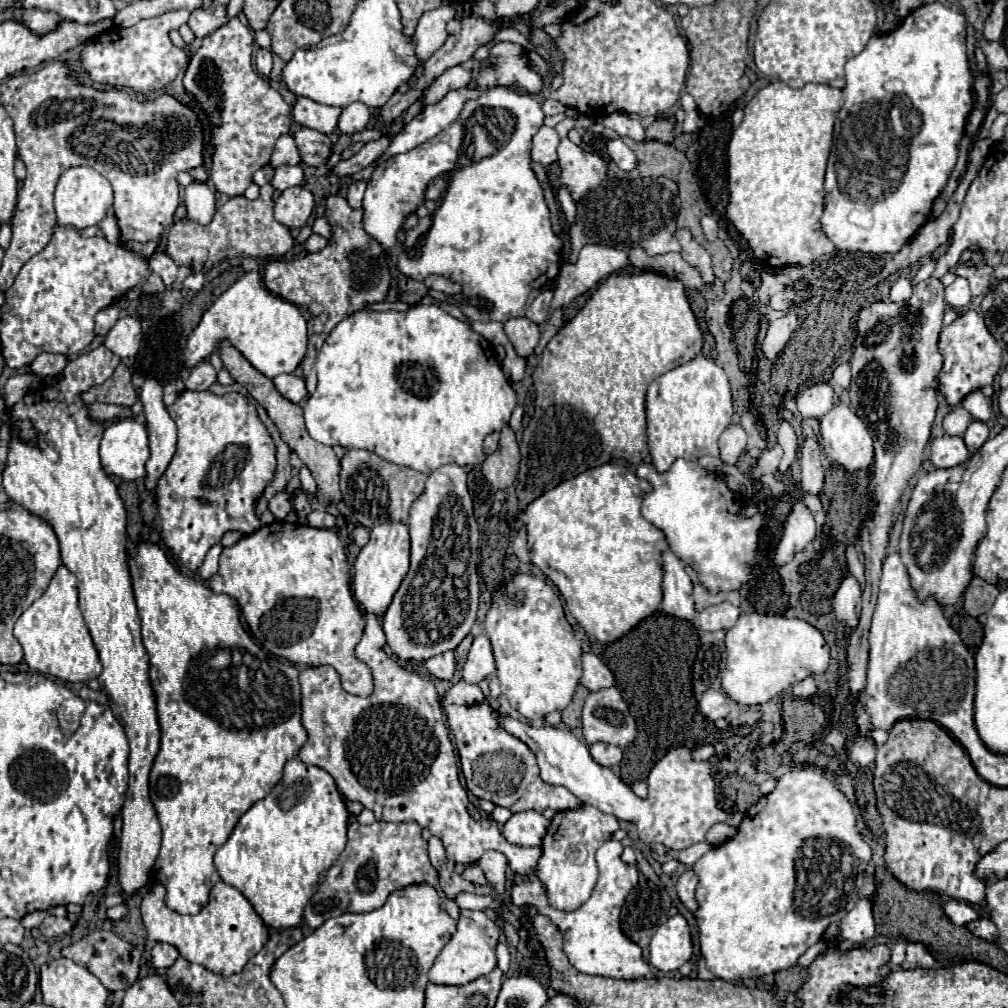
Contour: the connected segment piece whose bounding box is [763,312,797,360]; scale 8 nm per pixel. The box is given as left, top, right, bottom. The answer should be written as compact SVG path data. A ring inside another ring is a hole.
M789 312L785 314L783 318L777 318L775 322L769 324L769 330L767 330L767 336L763 340L763 354L773 360L777 358L777 354L785 348L785 344L789 342L791 334L795 332L795 326L797 326L797 316L795 312Z

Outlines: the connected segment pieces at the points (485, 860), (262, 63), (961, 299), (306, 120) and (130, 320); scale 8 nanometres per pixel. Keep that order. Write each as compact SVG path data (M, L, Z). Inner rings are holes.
M485 852L477 864L485 872L485 878L495 888L495 892L503 894L507 884L507 858L499 852Z
M259 48L257 54L255 54L255 68L263 74L263 76L269 76L271 74L271 68L273 68L273 62L271 62L271 50L263 50Z
M959 276L951 286L945 288L945 302L955 310L961 310L971 302L971 292L969 292L967 278Z
M297 98L297 104L293 108L293 118L301 126L319 130L323 134L331 134L337 128L339 116L341 116L341 108L325 106L309 98Z
M123 316L117 324L107 332L105 346L121 358L133 358L141 344L141 324L133 316Z

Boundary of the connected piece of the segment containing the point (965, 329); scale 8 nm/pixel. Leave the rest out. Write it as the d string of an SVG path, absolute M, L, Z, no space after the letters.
M967 310L961 314L951 326L945 326L941 332L941 354L943 354L943 370L939 376L939 388L949 402L949 406L959 404L969 392L991 384L999 366L1001 366L1001 348L995 338L989 334L983 318L975 310Z

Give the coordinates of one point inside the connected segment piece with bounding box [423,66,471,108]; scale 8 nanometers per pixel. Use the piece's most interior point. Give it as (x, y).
(455, 78)

